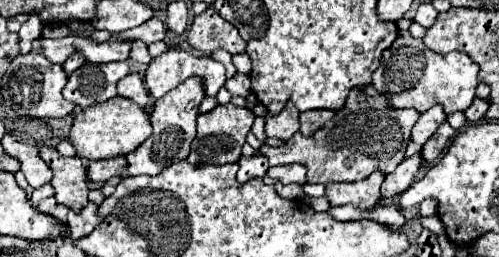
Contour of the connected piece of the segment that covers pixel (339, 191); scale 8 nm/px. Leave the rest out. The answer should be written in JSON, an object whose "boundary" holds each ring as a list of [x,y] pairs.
{"boundary":[[[374,171],[368,179],[354,181],[354,183],[328,183],[326,197],[332,207],[336,205],[354,205],[360,209],[372,209],[380,203],[380,185],[384,175]]]}

